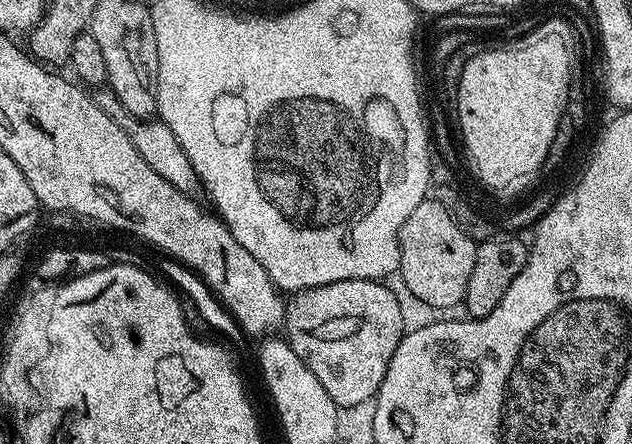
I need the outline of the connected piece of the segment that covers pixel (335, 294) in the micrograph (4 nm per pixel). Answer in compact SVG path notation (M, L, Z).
M344 279L315 289L299 289L291 297L294 298L286 301L285 340L289 342L292 351L308 365L312 374L320 379L321 386L336 405L352 407L377 397L384 371L388 371L388 363L392 363L392 355L396 355L396 347L408 329L397 295L381 280Z

